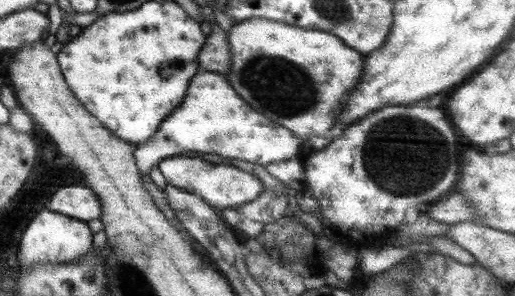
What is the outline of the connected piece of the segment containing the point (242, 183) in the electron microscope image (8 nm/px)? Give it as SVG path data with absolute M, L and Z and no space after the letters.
M177 156L177 158L163 160L158 167L168 184L173 184L181 190L187 190L189 194L201 196L205 202L209 203L209 206L216 210L233 209L240 207L243 203L251 203L266 190L263 183L254 174L247 173L233 165L211 164L211 162L205 162L199 158Z

